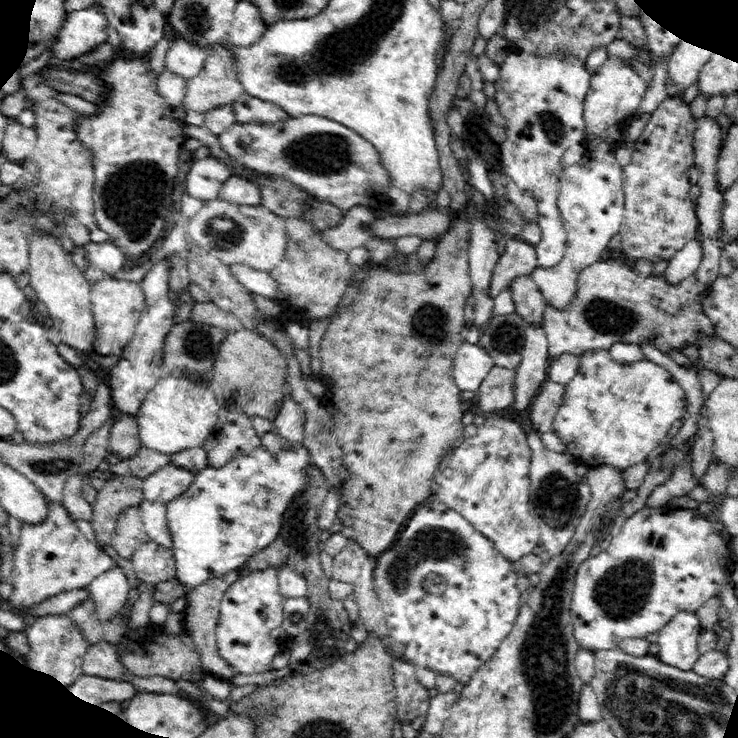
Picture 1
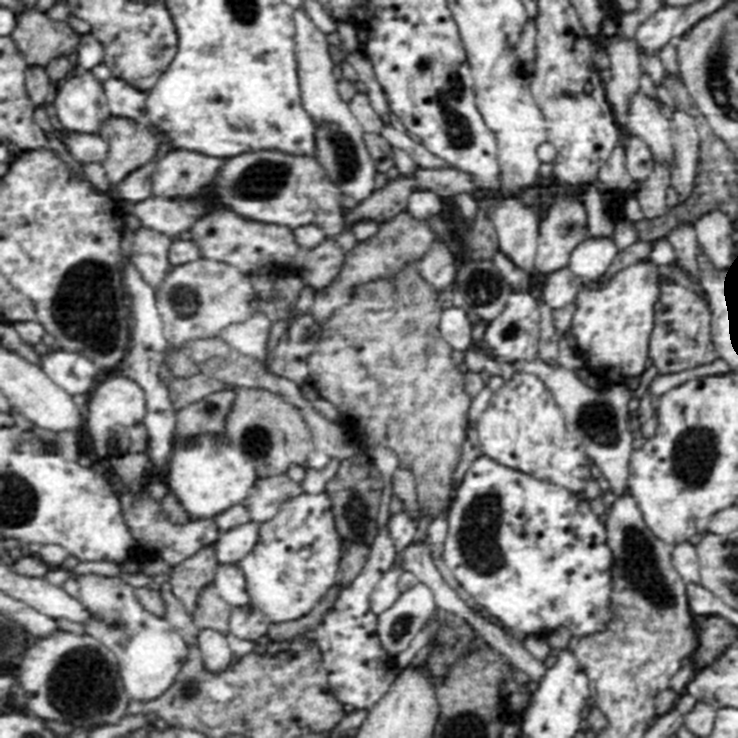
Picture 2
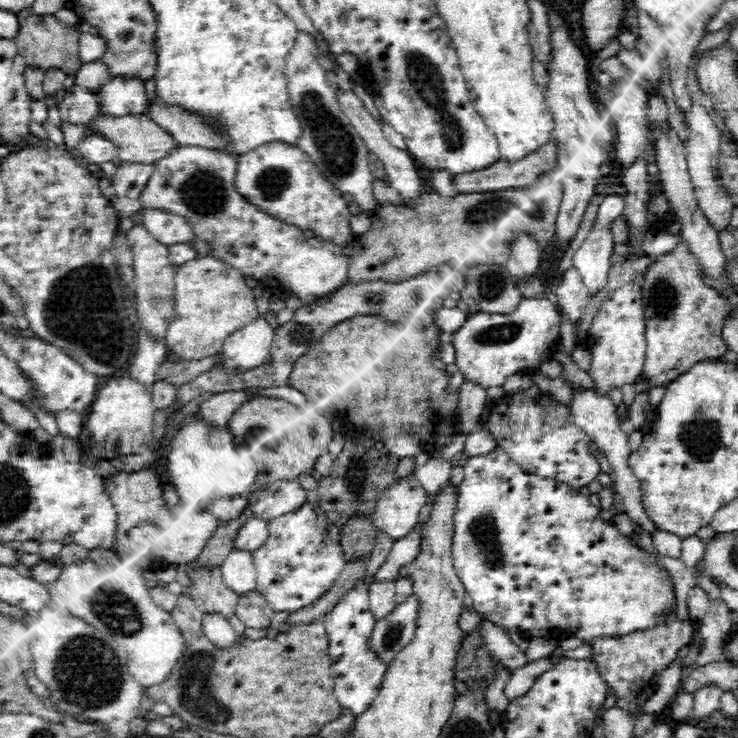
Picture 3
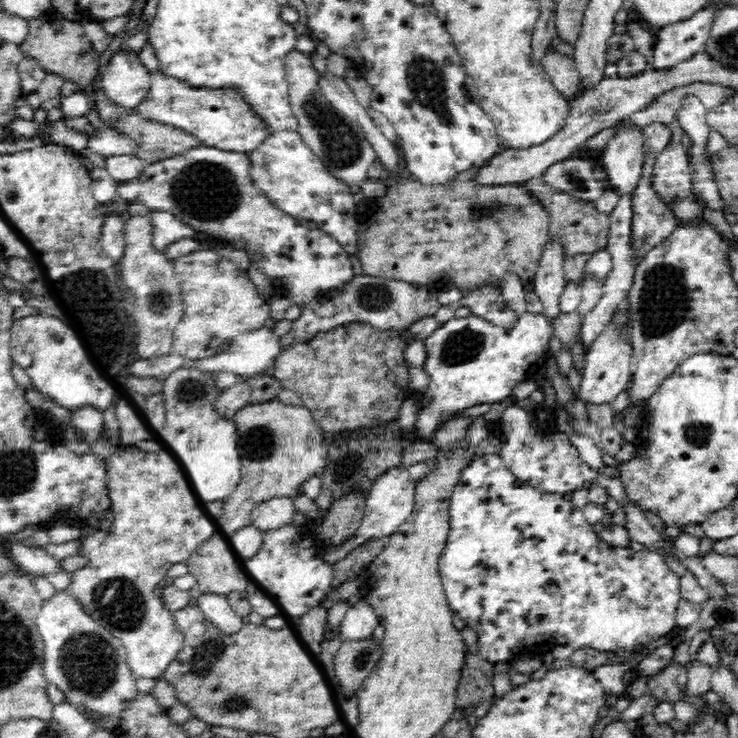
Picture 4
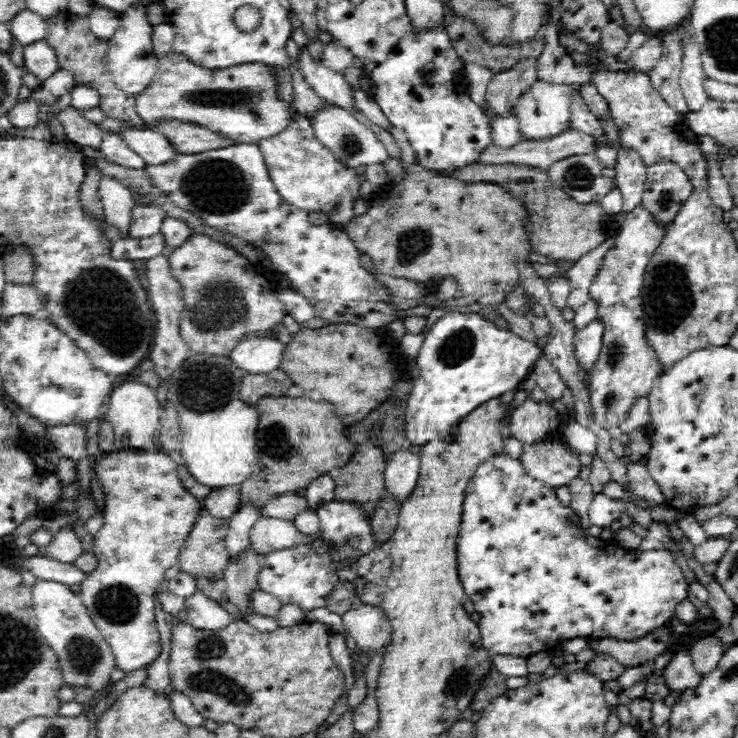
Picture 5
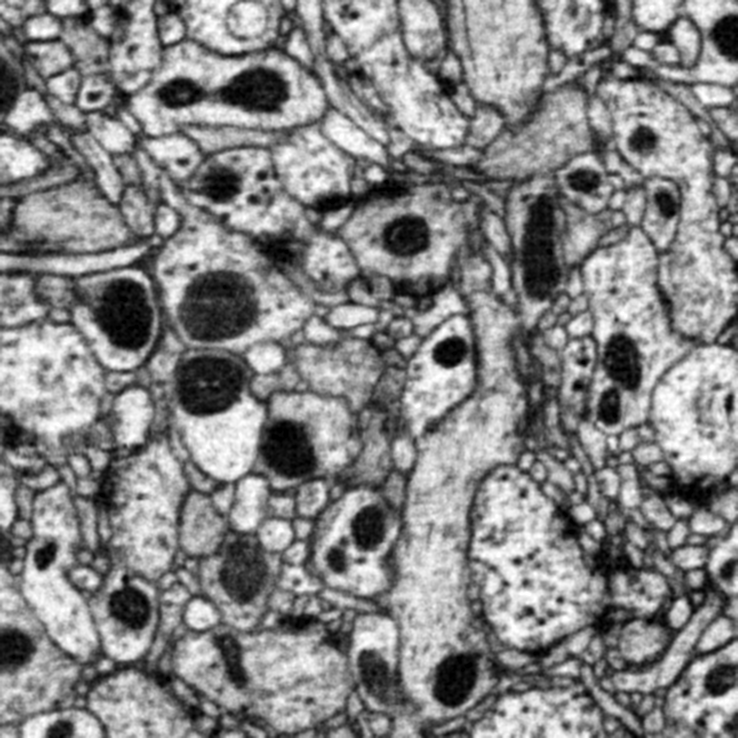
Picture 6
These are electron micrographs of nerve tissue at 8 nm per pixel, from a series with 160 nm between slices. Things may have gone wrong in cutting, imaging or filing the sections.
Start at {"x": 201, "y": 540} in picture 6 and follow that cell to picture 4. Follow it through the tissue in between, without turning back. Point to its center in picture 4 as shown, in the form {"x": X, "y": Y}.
{"x": 214, "y": 565}

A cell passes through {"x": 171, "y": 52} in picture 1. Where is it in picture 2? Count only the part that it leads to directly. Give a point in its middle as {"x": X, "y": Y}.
{"x": 87, "y": 148}

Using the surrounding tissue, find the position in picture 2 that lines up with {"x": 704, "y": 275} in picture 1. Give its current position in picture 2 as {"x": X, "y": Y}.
{"x": 642, "y": 153}

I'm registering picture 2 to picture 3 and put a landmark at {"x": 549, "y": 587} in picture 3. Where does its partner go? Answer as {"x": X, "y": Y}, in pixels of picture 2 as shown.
{"x": 545, "y": 591}

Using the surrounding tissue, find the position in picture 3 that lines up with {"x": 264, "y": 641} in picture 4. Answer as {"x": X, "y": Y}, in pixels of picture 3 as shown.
{"x": 257, "y": 644}

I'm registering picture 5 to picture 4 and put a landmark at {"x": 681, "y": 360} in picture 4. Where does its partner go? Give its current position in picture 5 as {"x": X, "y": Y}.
{"x": 683, "y": 359}

